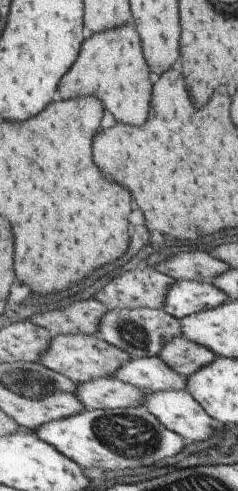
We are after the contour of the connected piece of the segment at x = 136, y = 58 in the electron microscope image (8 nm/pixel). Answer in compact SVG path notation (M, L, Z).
M132 25L132 30L126 28L126 30L110 30L110 32L94 34L90 40L86 40L82 44L76 64L60 80L58 92L64 100L96 96L106 106L106 110L112 112L116 122L142 126L150 110L152 82L135 27Z

